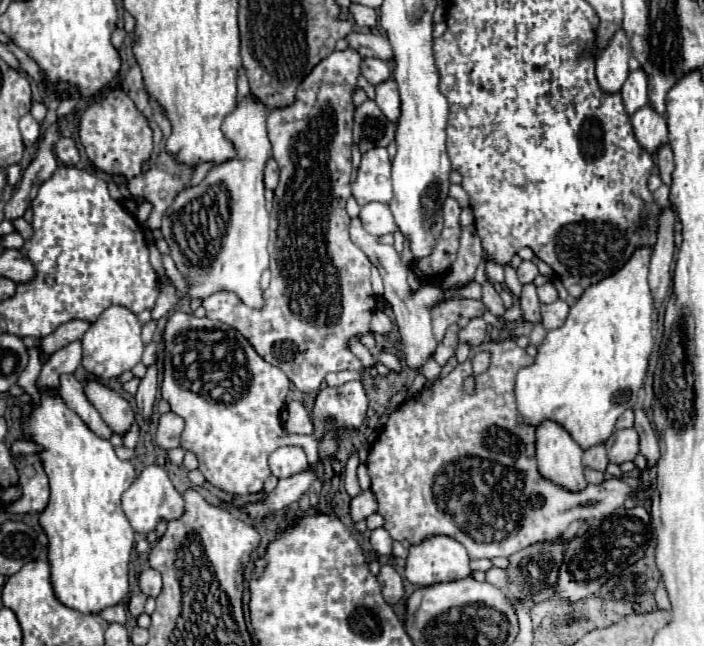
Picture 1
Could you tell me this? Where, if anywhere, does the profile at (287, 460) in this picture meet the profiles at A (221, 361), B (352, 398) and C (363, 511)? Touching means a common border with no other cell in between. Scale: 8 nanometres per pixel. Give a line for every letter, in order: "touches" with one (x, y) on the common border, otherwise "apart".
A: touches (294, 445)
B: apart
C: apart

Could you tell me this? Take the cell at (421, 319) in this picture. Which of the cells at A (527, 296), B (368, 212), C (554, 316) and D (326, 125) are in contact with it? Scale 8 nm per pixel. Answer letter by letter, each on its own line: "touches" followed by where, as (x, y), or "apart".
A: apart
B: touches (365, 229)
C: apart
D: touches (357, 245)

